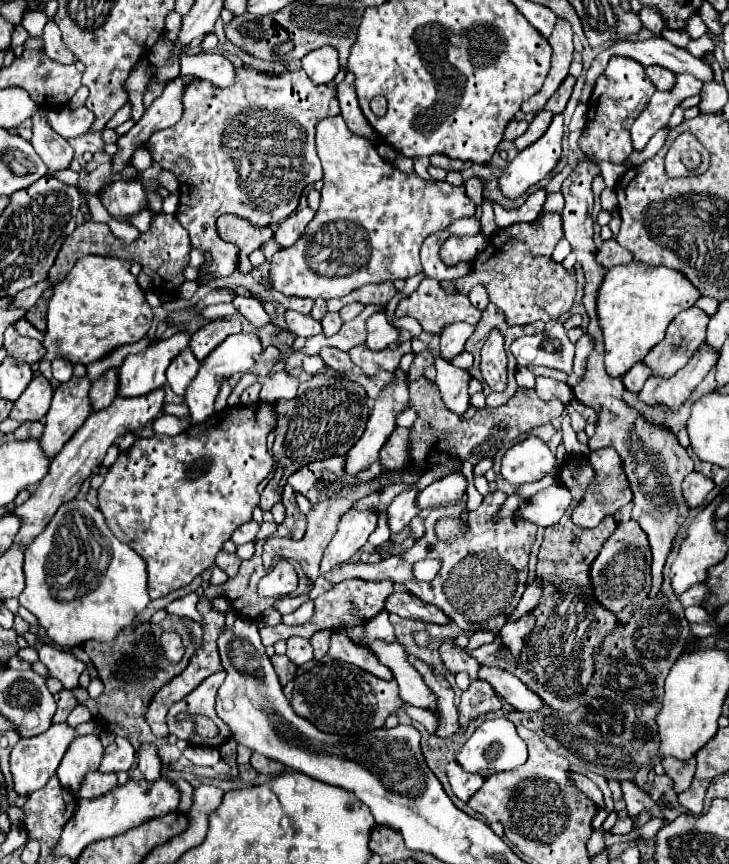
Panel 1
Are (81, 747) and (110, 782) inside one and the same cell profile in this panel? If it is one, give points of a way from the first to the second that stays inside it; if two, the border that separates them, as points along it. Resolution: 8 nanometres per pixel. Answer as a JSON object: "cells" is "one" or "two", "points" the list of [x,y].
{"cells":"two","points":[[76,796],[79,792],[81,783],[83,783],[84,776],[88,775],[88,772],[98,770]]}

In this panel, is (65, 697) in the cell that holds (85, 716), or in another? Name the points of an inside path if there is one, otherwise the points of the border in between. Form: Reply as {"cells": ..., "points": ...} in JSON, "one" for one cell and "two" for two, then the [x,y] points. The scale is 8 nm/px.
{"cells":"two","points":[[66,723],[70,713],[79,704]]}

